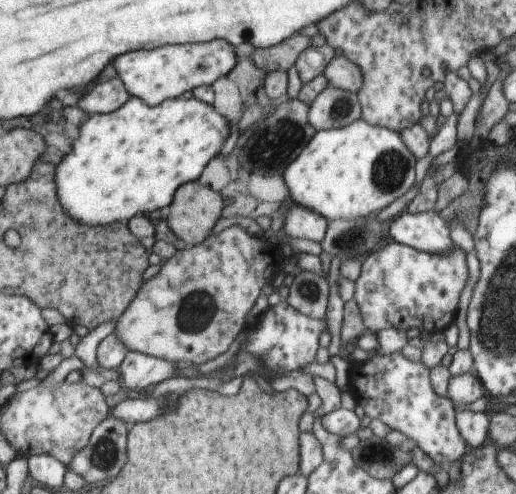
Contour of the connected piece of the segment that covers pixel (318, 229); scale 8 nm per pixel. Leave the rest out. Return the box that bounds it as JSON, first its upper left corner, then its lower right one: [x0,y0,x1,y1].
[282,205,329,243]

